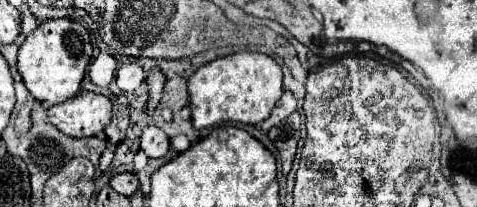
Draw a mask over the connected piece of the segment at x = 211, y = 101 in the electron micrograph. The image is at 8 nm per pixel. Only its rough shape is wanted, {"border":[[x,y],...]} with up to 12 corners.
{"border":[[241,51],[189,79],[195,129],[257,125],[283,93],[269,55]]}

